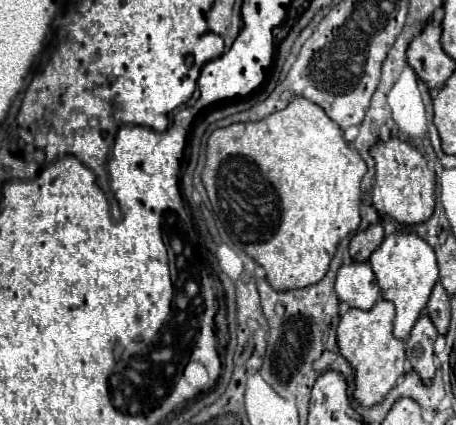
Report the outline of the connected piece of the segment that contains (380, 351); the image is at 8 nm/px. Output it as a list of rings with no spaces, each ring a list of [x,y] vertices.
[[[379,300],[371,310],[351,308],[337,326],[337,344],[341,356],[355,370],[355,390],[353,398],[363,406],[375,406],[385,400],[389,390],[395,386],[397,378],[405,374],[405,344],[393,336],[395,308],[387,300]]]

